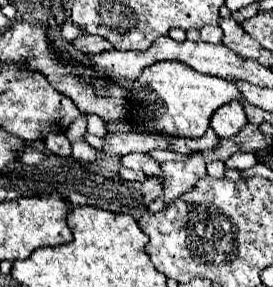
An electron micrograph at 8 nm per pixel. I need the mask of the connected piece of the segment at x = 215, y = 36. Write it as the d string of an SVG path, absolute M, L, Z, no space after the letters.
M206 25L202 29L186 31L186 39L190 39L190 41L206 41L206 43L220 43L222 41L222 29L218 25Z

